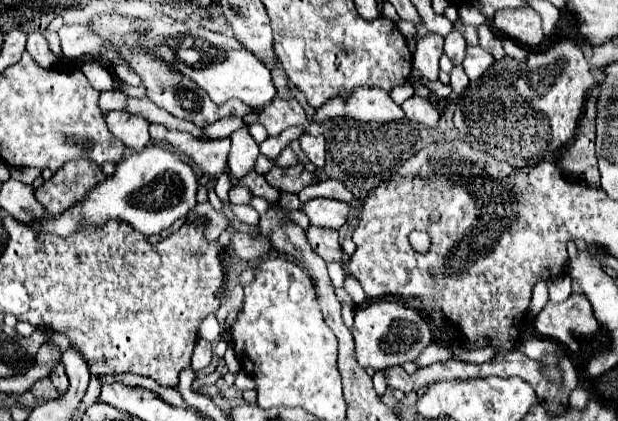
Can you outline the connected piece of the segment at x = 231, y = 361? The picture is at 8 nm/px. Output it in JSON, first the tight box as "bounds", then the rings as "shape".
{"bounds":[223,346,241,375],"shape":[[[232,346],[228,347],[223,359],[228,367],[229,372],[236,375],[240,371],[241,363],[238,361]]]}

